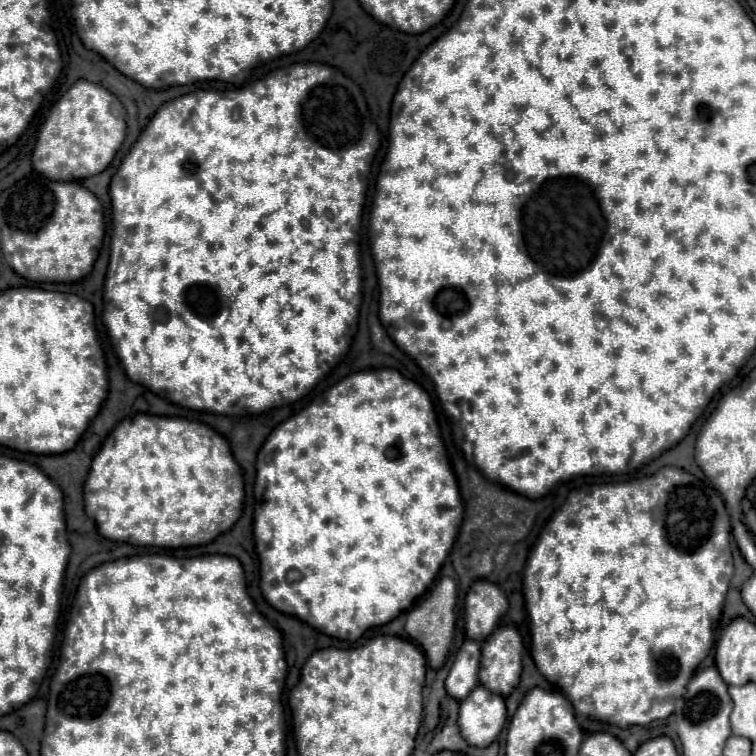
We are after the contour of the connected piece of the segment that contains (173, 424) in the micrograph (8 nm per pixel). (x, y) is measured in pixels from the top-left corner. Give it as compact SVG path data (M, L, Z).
M144 412L124 418L108 434L100 452L92 460L92 468L84 484L86 514L98 524L98 532L104 538L134 546L180 548L206 544L234 526L242 514L242 500L242 472L232 456L228 440L222 434L200 422L152 416Z

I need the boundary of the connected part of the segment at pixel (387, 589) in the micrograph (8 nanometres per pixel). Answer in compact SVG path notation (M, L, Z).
M392 368L354 372L334 384L318 400L276 426L256 458L254 498L254 542L260 558L260 590L266 602L284 614L300 618L312 628L324 632L326 636L350 642L356 642L368 628L382 626L394 620L400 612L408 611L418 601L416 598L430 590L432 580L438 577L452 550L464 516L462 498L446 456L430 396L416 382L404 378L398 370Z

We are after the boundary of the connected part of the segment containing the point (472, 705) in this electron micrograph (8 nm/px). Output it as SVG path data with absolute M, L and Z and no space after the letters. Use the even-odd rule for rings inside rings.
M478 684L462 702L458 712L458 728L462 738L476 748L490 746L506 724L506 704L500 694Z

